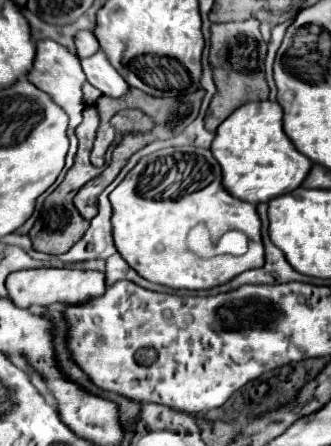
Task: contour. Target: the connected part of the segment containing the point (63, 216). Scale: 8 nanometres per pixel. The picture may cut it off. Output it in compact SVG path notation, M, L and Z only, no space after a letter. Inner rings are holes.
M88 106L84 110L84 120L82 124L76 128L76 136L78 136L78 154L74 158L74 166L66 172L62 184L46 198L44 202L44 208L40 212L40 218L36 220L36 224L32 226L30 230L30 240L34 244L34 250L38 252L46 252L46 254L64 254L68 252L82 236L84 236L84 230L88 230L88 220L84 220L76 206L74 206L74 196L76 192L92 178L96 178L102 168L94 168L92 162L90 162L90 152L92 152L92 144L94 144L94 138L96 138L96 128L98 128L98 114L96 114L96 108L94 106Z

